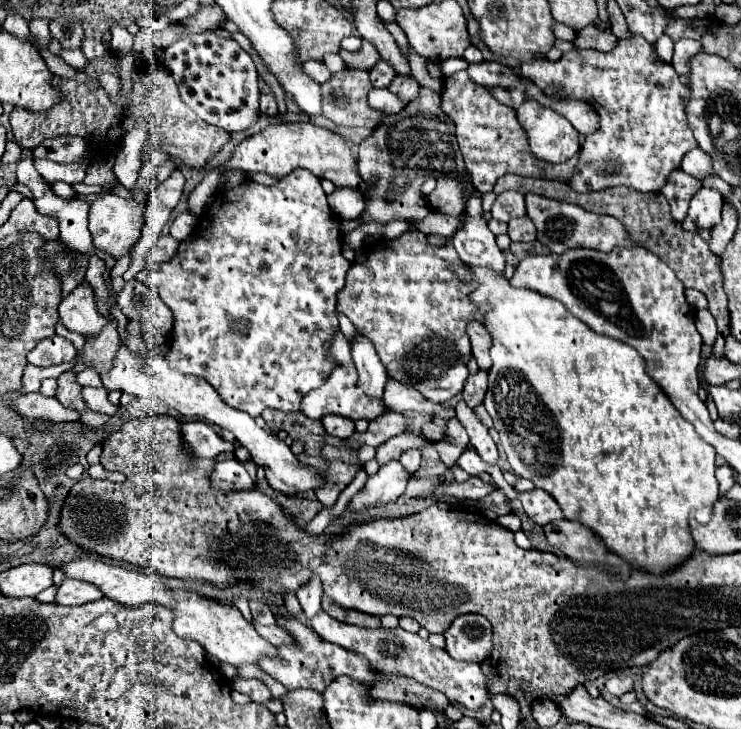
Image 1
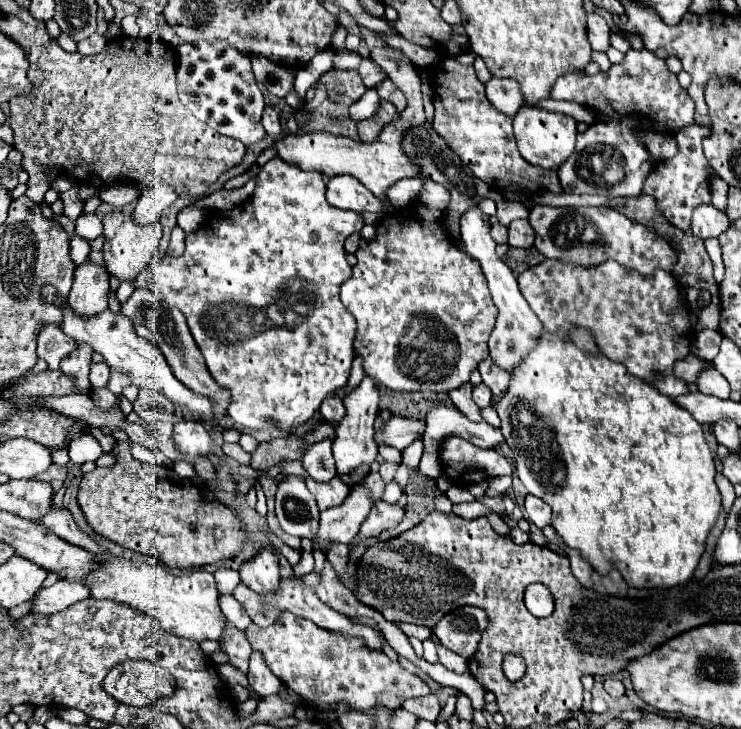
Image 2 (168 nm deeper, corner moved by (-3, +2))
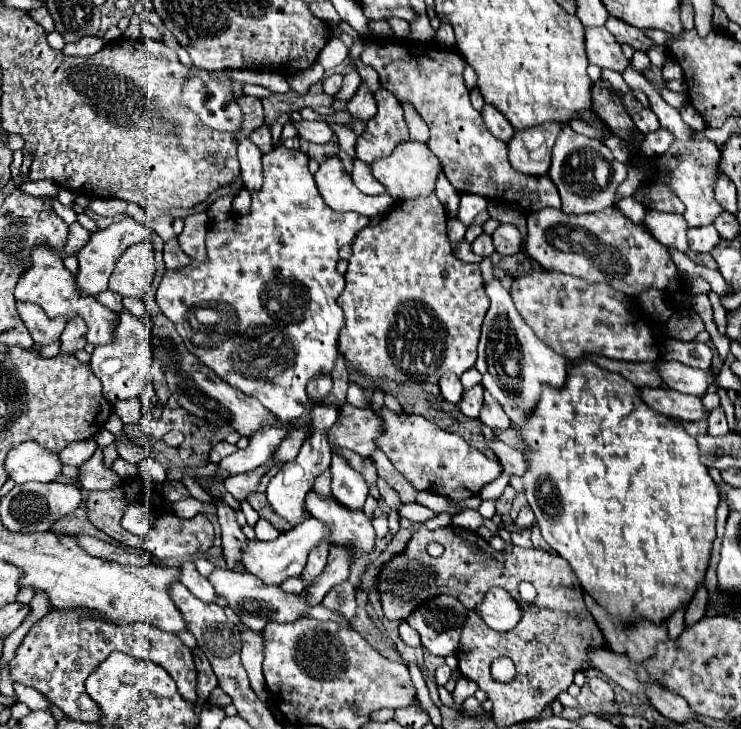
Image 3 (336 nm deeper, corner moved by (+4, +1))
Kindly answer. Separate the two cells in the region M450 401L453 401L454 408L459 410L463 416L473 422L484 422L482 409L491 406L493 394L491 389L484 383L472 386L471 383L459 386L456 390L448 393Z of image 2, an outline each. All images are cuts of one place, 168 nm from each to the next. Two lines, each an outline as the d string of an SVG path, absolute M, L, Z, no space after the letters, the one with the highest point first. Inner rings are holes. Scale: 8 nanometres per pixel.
M471 383L459 386L456 390L450 391L448 396L450 401L453 401L454 408L459 410L463 416L466 416L468 420L473 422L484 422L482 418L482 409L475 404L472 398Z
M484 383L472 388L472 398L475 404L477 404L477 406L479 406L481 409L485 409L493 404L493 394L491 389Z

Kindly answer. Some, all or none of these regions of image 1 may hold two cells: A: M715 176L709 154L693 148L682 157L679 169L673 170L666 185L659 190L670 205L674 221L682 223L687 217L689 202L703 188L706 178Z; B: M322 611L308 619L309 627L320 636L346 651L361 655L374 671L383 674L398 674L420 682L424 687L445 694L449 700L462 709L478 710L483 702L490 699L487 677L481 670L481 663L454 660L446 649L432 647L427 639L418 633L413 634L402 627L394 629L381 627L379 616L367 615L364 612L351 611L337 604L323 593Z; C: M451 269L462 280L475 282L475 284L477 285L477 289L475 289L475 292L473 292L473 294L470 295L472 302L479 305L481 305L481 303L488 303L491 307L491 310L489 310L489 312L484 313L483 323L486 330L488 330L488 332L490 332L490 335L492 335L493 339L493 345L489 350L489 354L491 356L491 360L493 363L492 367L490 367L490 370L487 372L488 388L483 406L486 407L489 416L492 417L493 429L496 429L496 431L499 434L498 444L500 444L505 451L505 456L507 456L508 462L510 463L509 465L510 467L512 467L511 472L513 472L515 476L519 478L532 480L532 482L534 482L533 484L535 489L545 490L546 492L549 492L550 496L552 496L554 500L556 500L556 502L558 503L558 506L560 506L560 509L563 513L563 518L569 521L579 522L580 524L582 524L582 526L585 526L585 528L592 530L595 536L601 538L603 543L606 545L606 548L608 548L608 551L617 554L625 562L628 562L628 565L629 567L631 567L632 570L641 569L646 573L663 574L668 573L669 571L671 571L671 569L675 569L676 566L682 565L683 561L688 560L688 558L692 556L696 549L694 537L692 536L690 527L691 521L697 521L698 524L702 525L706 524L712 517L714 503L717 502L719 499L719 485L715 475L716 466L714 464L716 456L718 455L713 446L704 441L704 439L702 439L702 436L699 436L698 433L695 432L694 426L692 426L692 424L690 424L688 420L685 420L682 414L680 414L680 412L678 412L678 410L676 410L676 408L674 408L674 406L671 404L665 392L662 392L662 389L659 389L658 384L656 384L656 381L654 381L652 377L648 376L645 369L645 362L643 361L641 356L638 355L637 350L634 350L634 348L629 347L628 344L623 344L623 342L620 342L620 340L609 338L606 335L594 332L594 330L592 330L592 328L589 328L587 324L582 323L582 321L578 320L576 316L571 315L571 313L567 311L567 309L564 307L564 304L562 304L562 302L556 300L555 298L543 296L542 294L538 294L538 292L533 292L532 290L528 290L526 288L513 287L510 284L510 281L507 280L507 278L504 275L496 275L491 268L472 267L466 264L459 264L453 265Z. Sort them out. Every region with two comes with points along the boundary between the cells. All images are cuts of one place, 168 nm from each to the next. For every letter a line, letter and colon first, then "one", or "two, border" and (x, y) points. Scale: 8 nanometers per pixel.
A: two, border (678, 169), (689, 173), (701, 183)
B: two, border (322, 611), (345, 623), (372, 628), (381, 627)
C: one

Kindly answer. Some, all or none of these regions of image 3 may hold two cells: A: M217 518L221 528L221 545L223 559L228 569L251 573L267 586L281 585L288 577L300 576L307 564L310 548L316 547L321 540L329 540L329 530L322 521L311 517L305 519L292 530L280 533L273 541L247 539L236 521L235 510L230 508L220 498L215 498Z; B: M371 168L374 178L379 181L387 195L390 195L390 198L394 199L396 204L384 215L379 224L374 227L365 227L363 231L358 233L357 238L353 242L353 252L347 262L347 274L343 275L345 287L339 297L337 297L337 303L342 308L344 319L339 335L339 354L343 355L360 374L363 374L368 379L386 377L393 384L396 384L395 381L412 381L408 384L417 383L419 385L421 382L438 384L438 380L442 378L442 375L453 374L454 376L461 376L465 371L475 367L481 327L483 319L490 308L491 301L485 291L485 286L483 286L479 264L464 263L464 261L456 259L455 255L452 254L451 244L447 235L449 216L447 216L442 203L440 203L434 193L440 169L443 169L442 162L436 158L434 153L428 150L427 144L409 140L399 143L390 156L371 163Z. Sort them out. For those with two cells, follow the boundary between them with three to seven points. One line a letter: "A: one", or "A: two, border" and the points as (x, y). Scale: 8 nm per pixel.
A: two, border (247, 539), (241, 548), (240, 555), (240, 562), (244, 570)
B: two, border (433, 193), (414, 198), (396, 203)

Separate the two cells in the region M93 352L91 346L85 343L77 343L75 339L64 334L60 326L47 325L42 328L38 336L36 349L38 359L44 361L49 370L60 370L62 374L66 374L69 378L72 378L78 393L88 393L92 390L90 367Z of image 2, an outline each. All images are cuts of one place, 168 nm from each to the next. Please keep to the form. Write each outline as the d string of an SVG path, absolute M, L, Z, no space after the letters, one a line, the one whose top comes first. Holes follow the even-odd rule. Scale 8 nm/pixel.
M47 325L38 336L36 353L49 370L60 370L61 361L77 349L77 341L64 334L60 326Z
M78 343L74 353L69 354L61 361L60 372L73 379L73 384L78 393L88 393L92 390L90 381L90 367L93 350L85 343Z

